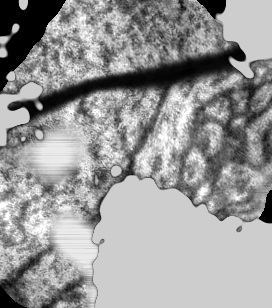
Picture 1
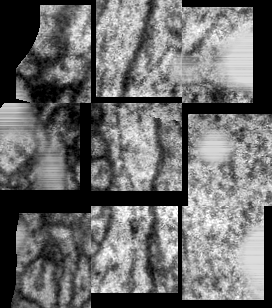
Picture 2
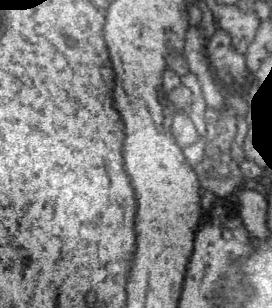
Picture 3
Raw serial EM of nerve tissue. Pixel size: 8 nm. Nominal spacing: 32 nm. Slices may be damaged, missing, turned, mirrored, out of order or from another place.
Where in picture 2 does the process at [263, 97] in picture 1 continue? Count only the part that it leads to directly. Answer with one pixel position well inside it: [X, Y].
[83, 284]

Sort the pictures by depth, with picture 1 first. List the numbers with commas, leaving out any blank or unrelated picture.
1, 2, 3

